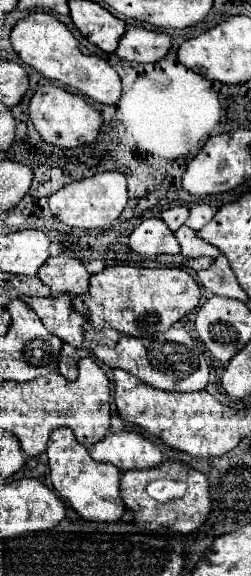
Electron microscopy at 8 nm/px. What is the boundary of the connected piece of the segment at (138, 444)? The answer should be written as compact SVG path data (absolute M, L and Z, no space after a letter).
M120 431L104 437L104 441L92 445L90 455L98 463L110 463L118 467L122 473L130 469L152 469L164 459L156 443L134 431Z

